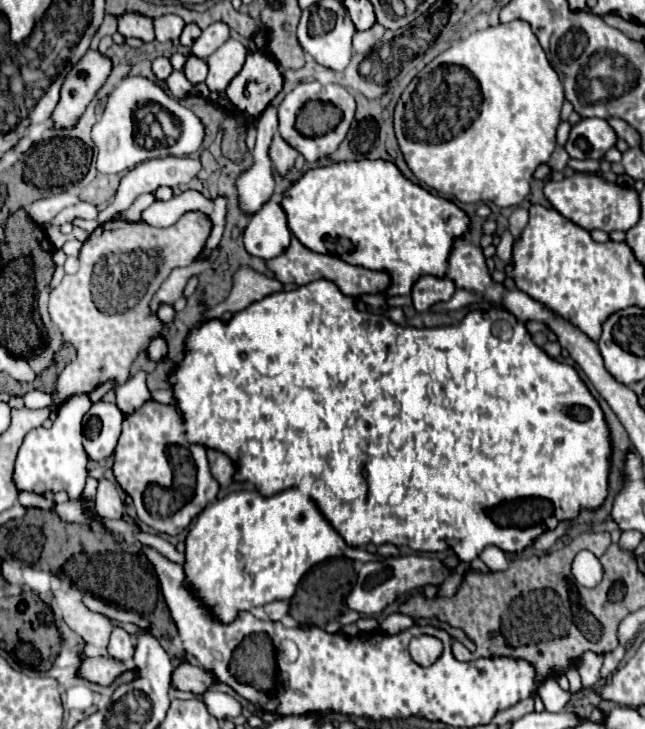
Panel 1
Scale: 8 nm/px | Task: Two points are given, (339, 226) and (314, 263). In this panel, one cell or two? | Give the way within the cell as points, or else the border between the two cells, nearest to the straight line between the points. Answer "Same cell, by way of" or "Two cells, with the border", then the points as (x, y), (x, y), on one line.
Two cells, with the border (293, 237), (296, 237), (312, 252), (336, 256), (336, 258), (340, 258), (340, 260), (344, 260), (348, 264), (375, 271)

